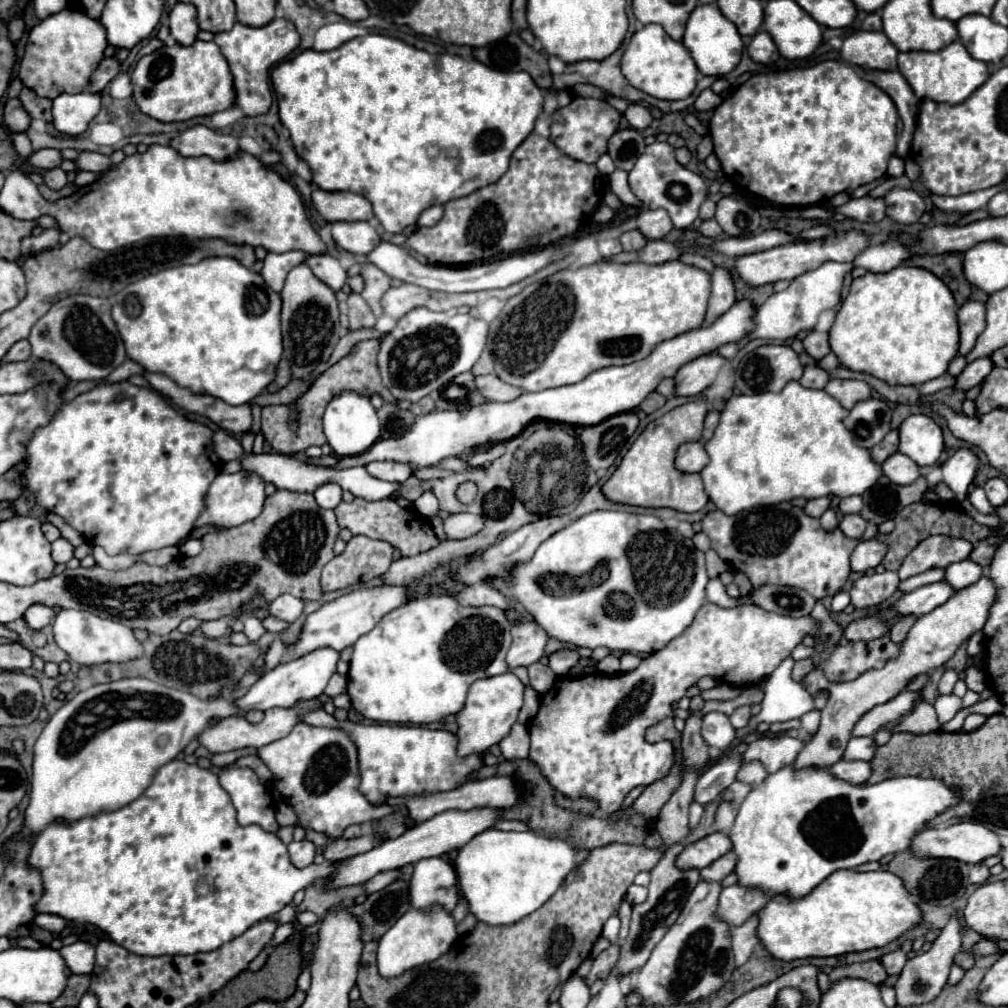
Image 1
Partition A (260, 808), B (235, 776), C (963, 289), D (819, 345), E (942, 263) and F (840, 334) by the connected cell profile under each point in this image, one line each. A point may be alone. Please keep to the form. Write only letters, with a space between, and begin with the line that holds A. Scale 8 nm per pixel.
A B
C E
D
F

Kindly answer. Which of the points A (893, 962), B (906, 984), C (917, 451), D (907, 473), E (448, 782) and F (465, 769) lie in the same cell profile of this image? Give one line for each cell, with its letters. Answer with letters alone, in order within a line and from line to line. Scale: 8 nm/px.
A
B
C
D
E F

